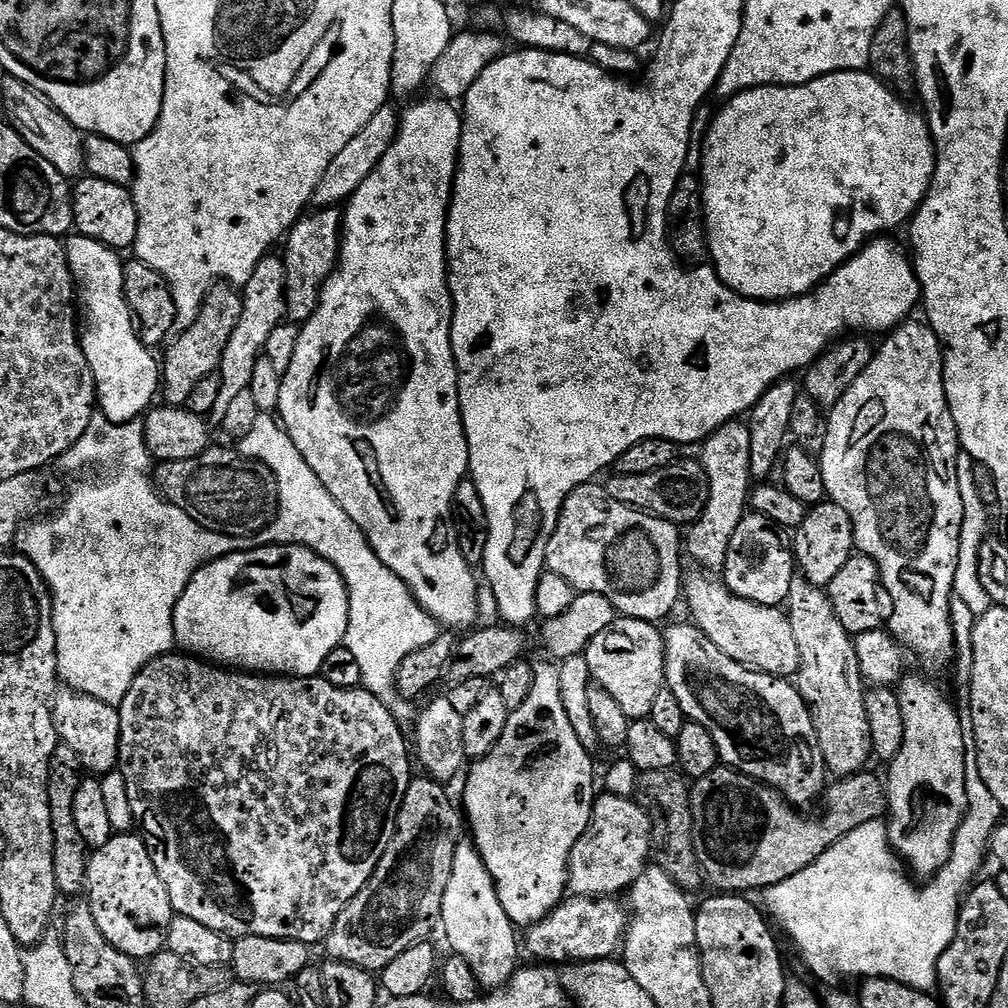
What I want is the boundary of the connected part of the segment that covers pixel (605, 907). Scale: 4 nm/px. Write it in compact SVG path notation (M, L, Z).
M575 896L561 901L560 905L548 916L538 923L531 925L525 932L526 948L530 955L540 959L537 961L548 964L562 962L583 962L586 960L603 960L613 957L622 946L625 937L625 931L629 925L629 913L625 905L617 903L618 900L613 897L593 897L593 896Z

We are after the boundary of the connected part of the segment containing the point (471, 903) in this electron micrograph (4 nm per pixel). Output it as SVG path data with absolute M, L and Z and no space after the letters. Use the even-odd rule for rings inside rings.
M457 843L454 854L454 866L450 870L450 882L446 882L446 894L442 898L442 910L439 923L444 924L444 932L448 935L451 951L466 962L470 962L470 970L480 979L480 987L484 990L499 990L512 979L512 973L518 967L516 961L517 925L502 910L502 902L498 902L496 887L492 876L486 870L475 843Z

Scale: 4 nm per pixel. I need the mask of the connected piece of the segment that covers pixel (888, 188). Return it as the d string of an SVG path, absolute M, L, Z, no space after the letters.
M868 70L858 72L831 72L825 76L818 77L808 84L793 84L785 86L783 84L771 84L765 88L751 88L745 92L739 92L736 96L729 96L723 101L724 109L717 114L712 120L712 125L708 128L708 137L704 140L704 174L702 173L702 191L703 191L703 211L702 219L706 230L708 231L708 254L710 257L711 267L715 268L720 275L720 281L725 284L732 292L744 296L748 300L758 300L761 302L779 302L781 300L792 300L796 296L805 296L813 288L819 286L820 282L827 278L831 272L838 270L851 257L856 255L869 240L879 237L881 234L892 234L895 228L903 229L905 225L915 216L916 211L920 208L920 203L924 201L924 196L932 184L932 175L936 169L936 145L932 142L932 134L928 131L928 121L919 111L907 108L898 97L892 92L885 81L879 76Z

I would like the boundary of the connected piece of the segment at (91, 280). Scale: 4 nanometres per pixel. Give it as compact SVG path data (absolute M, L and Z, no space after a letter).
M72 234L63 241L64 253L68 256L68 265L75 280L75 295L82 310L82 328L80 344L84 348L86 362L93 372L96 383L96 404L99 411L112 424L131 424L143 417L153 407L158 389L162 384L162 368L153 353L140 340L136 321L124 302L124 264L121 253L115 248L108 248L102 242L91 240L79 234Z

